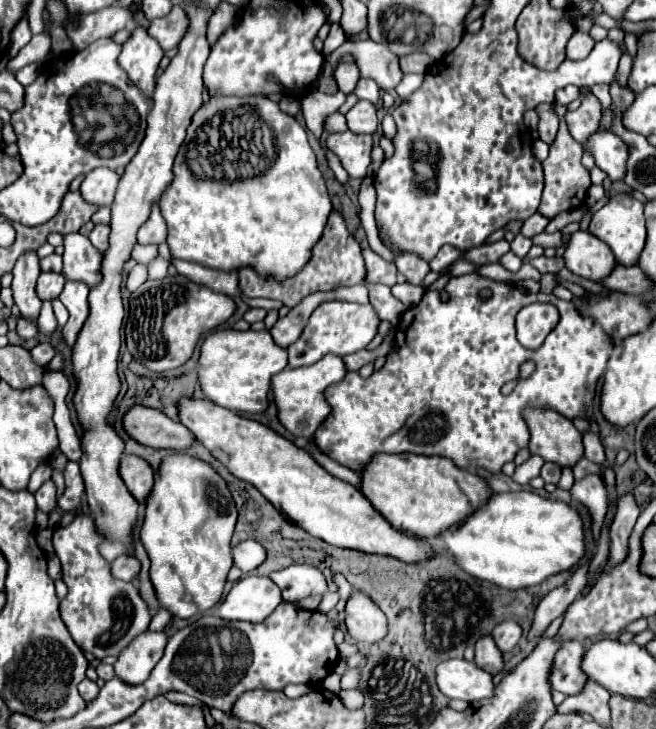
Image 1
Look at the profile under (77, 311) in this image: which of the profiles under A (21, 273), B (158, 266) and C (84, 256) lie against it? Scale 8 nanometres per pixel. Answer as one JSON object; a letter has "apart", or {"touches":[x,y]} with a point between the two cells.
{"A":"apart","B":"apart","C":{"touches":[79,281]}}

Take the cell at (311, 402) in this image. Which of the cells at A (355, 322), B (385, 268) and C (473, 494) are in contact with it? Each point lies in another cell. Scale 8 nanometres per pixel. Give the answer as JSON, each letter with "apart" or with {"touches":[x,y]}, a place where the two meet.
{"A":{"touches":[314,361]},"B":"apart","C":{"touches":[361,480]}}

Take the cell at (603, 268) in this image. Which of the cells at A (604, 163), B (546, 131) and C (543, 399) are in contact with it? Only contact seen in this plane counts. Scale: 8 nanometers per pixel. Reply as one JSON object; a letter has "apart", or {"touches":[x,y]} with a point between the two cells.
{"A":"apart","B":"apart","C":"apart"}

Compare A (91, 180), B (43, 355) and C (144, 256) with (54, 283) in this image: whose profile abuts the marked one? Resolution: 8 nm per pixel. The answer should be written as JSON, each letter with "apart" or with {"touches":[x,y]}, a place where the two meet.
{"A":"apart","B":"apart","C":"apart"}

